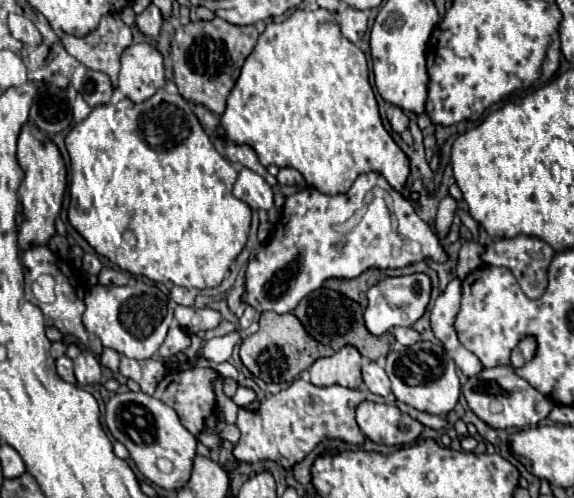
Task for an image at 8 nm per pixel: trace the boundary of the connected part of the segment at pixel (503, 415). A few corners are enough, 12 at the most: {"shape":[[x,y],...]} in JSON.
{"shape":[[523,338],[511,366],[483,370],[461,388],[491,428],[537,426],[553,402],[513,368],[535,356]]}

